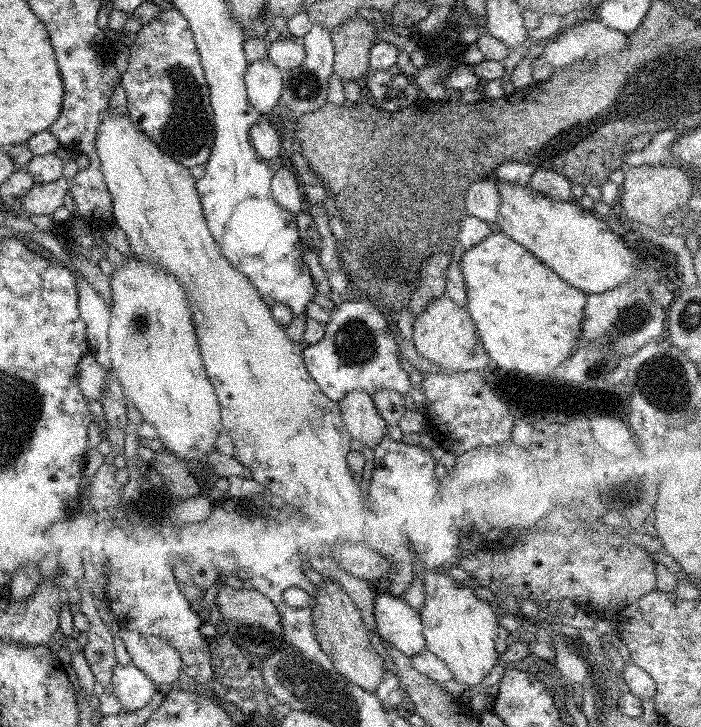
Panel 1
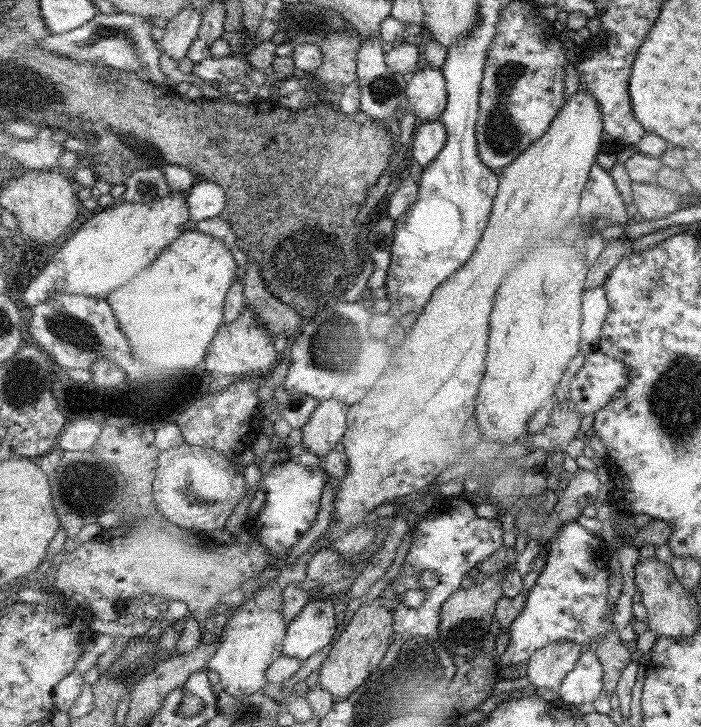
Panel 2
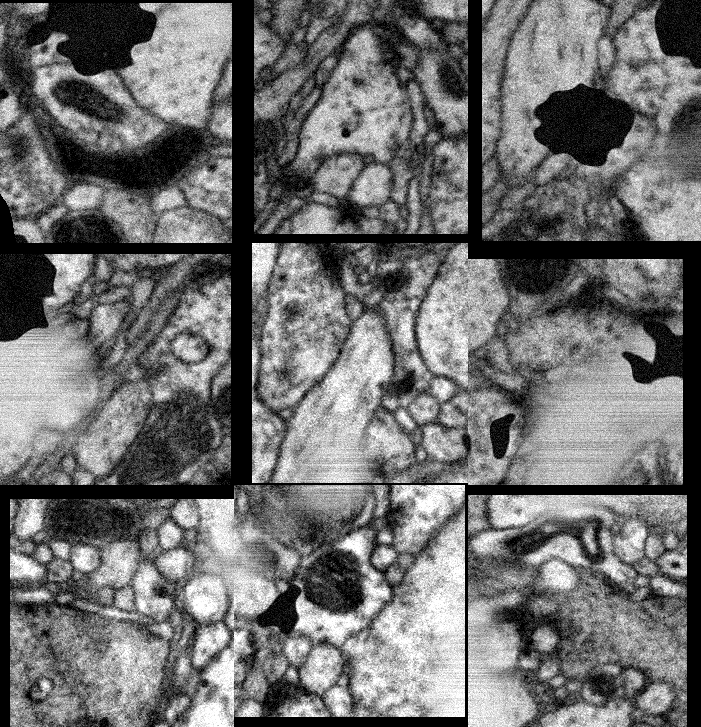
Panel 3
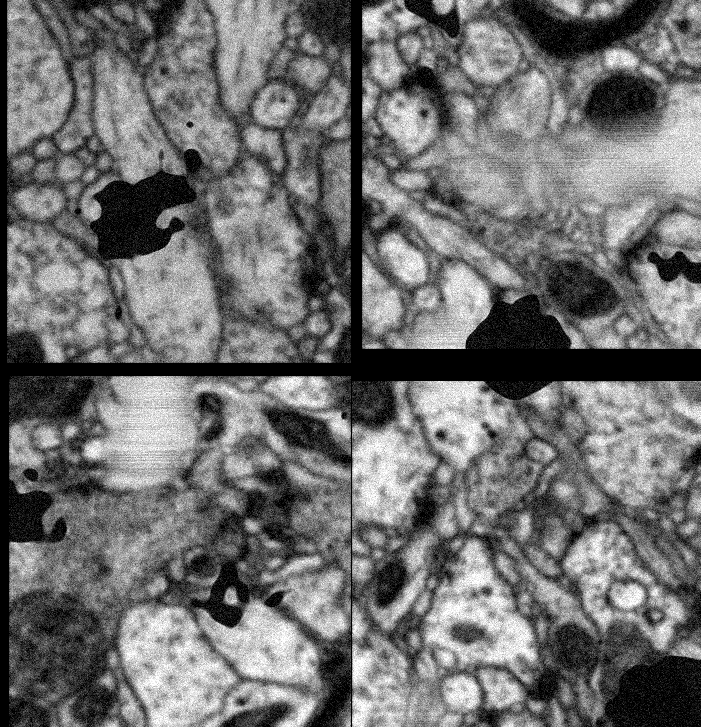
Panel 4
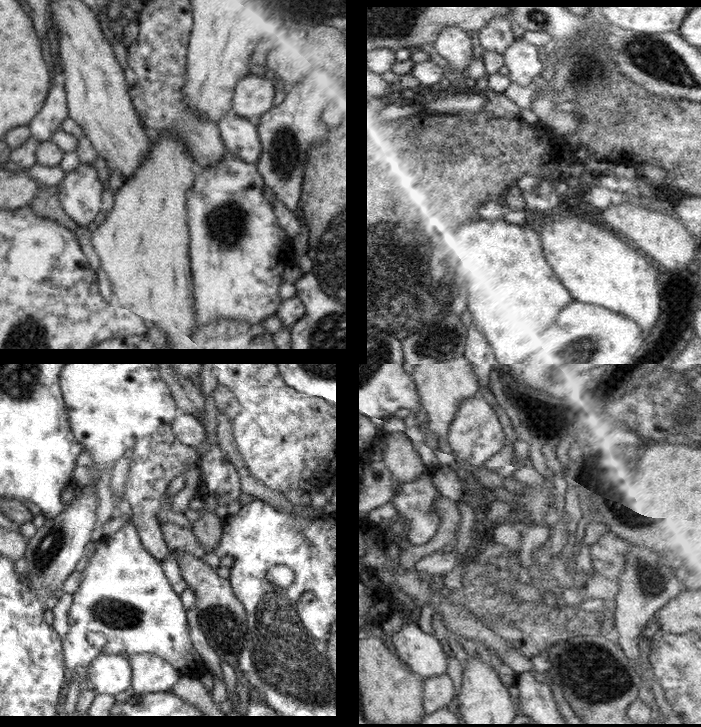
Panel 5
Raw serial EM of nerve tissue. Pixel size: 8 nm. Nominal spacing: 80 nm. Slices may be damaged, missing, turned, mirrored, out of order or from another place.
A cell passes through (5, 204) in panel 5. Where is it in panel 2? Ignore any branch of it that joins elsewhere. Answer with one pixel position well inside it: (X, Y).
(654, 203)

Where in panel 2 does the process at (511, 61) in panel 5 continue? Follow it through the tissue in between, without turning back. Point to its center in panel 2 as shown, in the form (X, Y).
(182, 31)

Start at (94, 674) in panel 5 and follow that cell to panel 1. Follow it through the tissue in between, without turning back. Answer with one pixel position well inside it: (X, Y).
(132, 688)

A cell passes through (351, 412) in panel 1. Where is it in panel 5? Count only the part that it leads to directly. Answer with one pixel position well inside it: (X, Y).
(399, 458)

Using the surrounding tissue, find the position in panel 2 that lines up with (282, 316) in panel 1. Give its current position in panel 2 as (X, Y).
(408, 315)

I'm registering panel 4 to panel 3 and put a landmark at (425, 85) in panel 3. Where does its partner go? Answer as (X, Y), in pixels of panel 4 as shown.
(412, 595)

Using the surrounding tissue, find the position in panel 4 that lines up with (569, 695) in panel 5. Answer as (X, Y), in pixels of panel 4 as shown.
(553, 310)

